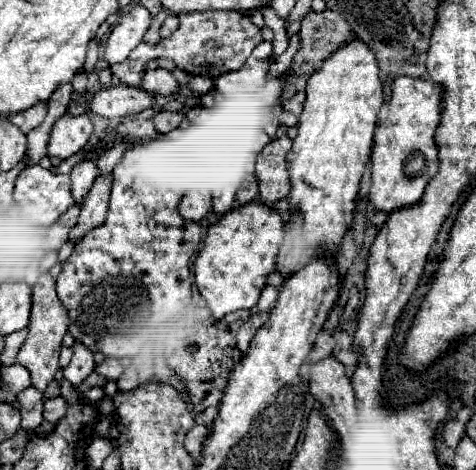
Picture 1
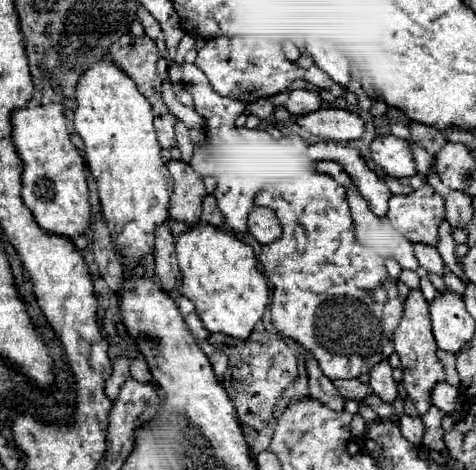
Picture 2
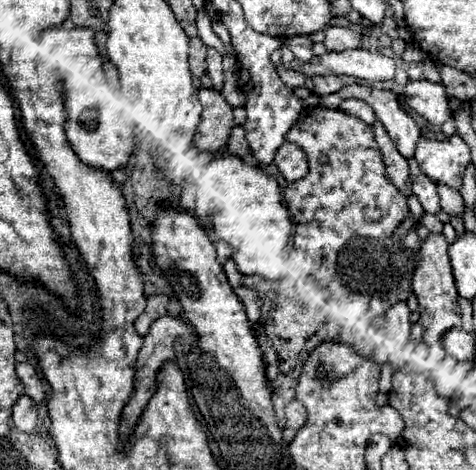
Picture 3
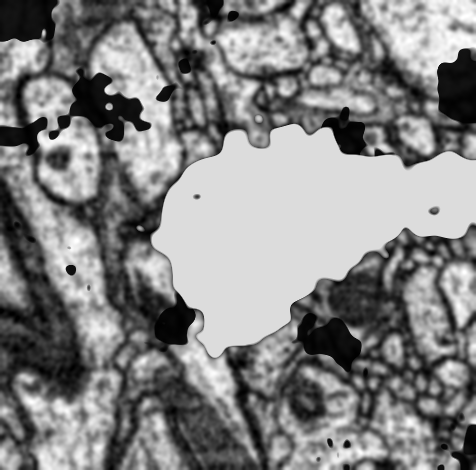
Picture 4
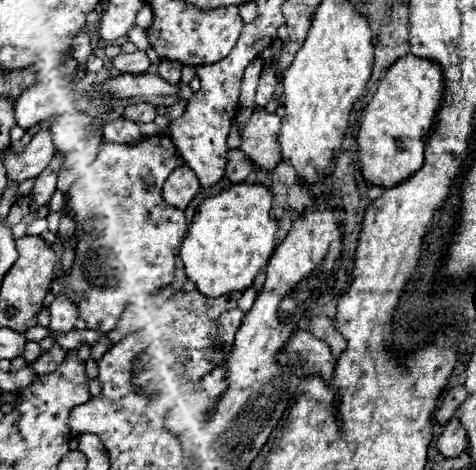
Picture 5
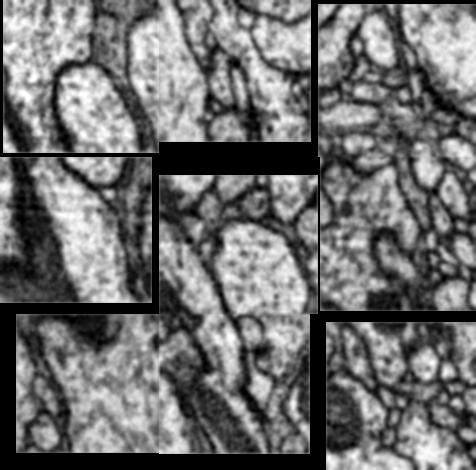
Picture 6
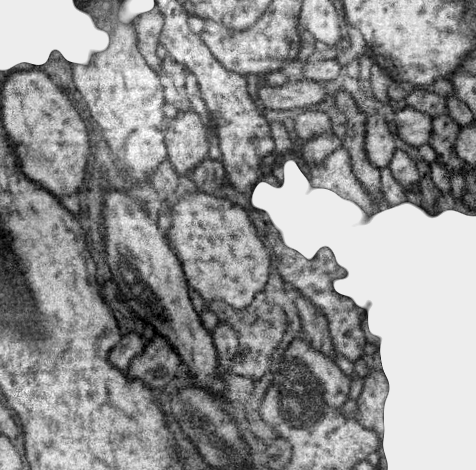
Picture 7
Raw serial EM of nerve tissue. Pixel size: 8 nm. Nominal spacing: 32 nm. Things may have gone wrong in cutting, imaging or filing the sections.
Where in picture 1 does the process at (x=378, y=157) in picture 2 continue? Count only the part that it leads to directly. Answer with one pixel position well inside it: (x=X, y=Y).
(x=70, y=135)

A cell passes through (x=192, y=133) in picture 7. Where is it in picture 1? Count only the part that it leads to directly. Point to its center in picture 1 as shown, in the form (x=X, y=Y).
(x=271, y=173)

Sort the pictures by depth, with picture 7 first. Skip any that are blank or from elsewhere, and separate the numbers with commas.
7, 6, 5, 4, 3, 2, 1

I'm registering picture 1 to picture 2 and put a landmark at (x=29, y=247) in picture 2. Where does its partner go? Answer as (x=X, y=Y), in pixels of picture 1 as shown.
(x=431, y=219)

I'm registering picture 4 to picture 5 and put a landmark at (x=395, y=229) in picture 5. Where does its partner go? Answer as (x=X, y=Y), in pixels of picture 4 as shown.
(x=64, y=244)

